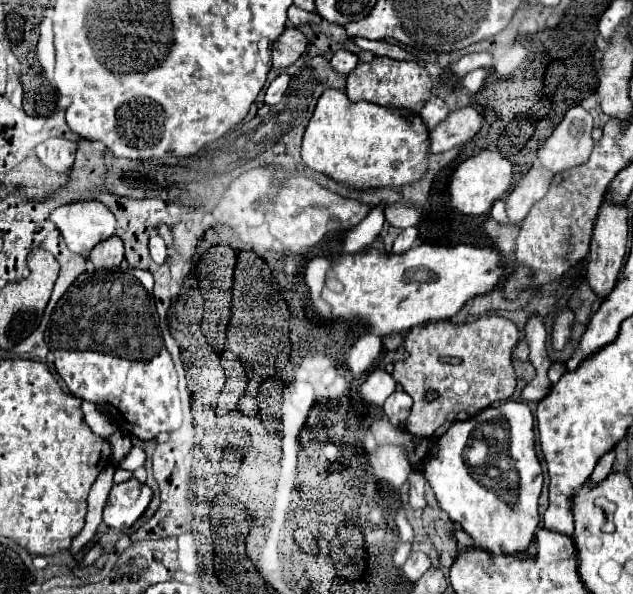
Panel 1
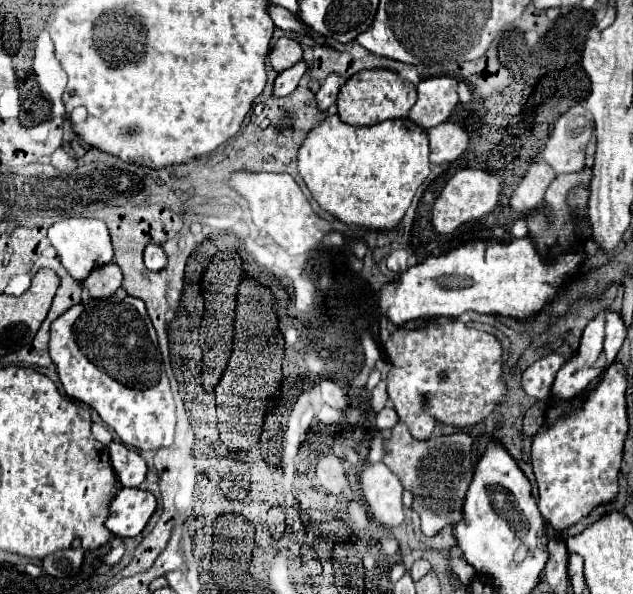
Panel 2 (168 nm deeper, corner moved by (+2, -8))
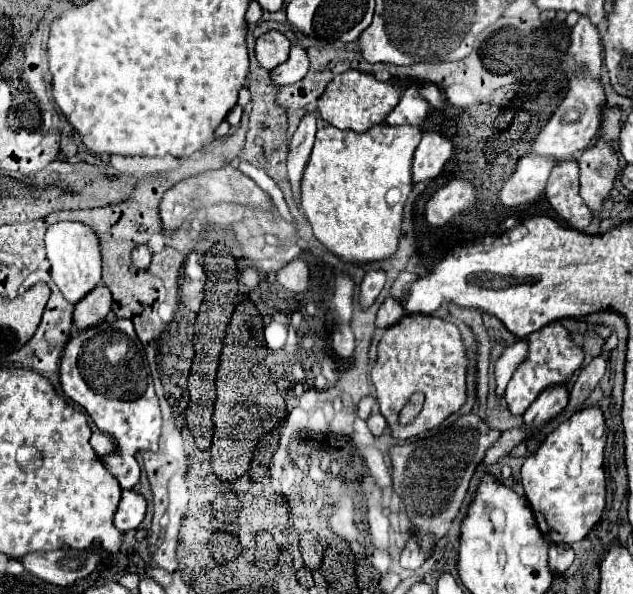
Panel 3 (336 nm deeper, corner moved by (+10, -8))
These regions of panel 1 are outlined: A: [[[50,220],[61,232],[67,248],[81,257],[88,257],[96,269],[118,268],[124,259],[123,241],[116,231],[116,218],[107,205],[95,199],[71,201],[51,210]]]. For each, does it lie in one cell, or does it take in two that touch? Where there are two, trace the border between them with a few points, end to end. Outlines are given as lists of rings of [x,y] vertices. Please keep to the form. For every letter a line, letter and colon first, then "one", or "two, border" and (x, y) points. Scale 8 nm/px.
A: two, border (114, 234), (98, 243), (88, 253), (88, 256)

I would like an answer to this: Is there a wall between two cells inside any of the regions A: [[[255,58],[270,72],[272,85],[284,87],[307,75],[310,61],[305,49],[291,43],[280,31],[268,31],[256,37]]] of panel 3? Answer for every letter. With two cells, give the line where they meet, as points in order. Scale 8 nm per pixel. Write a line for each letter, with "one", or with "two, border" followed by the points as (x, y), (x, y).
A: two, border (293, 43), (287, 58), (270, 72)

